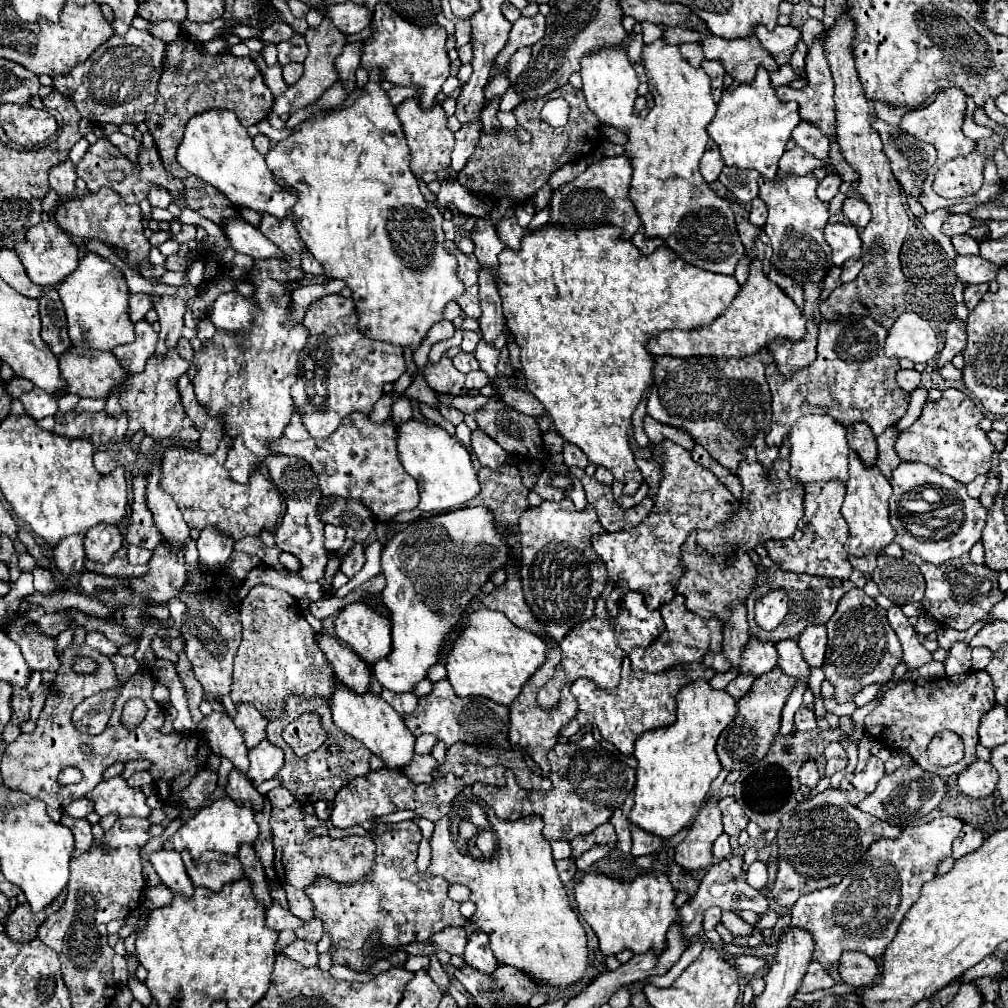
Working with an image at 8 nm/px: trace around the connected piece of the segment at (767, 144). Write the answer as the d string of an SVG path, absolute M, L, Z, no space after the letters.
M760 67L752 83L740 83L734 91L722 93L718 111L706 131L718 145L718 151L726 165L736 165L740 169L756 169L762 177L774 179L778 161L786 149L792 129L798 123L798 105L794 101L780 101L774 93L774 87L770 85L768 71Z

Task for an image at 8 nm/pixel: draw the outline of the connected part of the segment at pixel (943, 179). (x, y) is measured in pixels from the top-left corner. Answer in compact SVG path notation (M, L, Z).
M998 135L978 141L978 149L966 157L952 159L936 171L933 189L946 199L962 199L974 195L982 187L982 163L988 155L1002 147Z

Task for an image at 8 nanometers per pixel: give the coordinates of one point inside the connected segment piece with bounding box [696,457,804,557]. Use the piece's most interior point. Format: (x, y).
(771, 506)

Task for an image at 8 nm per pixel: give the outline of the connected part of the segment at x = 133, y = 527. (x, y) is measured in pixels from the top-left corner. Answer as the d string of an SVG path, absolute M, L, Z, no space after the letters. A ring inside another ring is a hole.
M136 475L132 481L132 513L126 525L124 539L130 545L138 545L144 549L154 549L160 543L160 529L156 529L154 517L146 507L146 477Z

